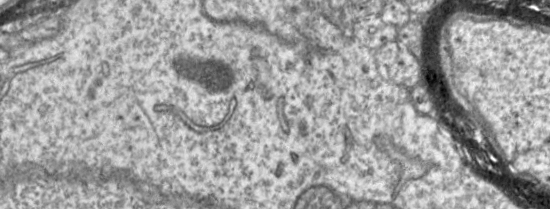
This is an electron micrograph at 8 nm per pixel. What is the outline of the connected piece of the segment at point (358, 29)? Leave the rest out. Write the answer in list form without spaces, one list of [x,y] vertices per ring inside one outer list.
[[[379,16],[355,20],[351,27],[351,38],[371,50],[396,41],[397,35],[398,27],[385,23]]]

